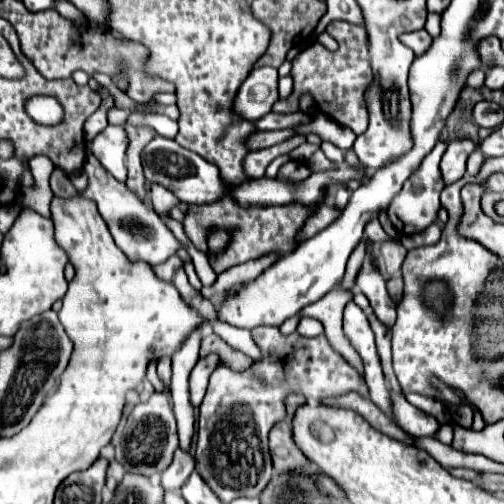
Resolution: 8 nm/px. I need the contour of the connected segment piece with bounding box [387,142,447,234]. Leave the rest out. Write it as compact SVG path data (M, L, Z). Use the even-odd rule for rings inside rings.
M437 142L433 152L429 152L429 156L425 156L425 160L421 162L421 166L417 168L417 172L403 184L401 192L393 198L393 202L387 208L387 216L393 222L393 226L403 232L403 234L415 234L415 232L423 232L431 222L437 220L437 212L441 208L439 204L439 194L445 188L443 180L441 180L441 172L439 172L439 162L441 156L445 152L447 144L445 142Z

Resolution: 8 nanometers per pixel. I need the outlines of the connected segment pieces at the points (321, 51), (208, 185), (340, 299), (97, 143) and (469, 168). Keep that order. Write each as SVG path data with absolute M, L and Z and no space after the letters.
M332 22L326 31L339 42L339 48L335 52L329 52L319 42L313 42L303 52L297 54L293 60L293 92L289 98L277 100L273 104L273 112L277 114L291 114L299 110L299 98L305 94L311 94L315 100L315 106L339 122L341 126L351 128L357 136L367 130L367 106L363 100L363 92L367 84L371 82L371 68L369 68L369 56L367 56L367 36L365 30L357 24L349 22Z
M155 136L141 152L141 162L147 182L157 182L171 190L181 202L189 204L213 204L229 194L229 188L219 178L217 166L203 160L199 154L181 148L175 140Z
M333 290L327 296L323 296L321 300L305 306L299 316L309 316L315 318L323 324L325 328L325 336L329 340L329 344L343 354L343 358L353 364L353 368L357 368L357 372L363 376L363 364L361 364L361 356L357 356L357 350L345 340L345 334L341 330L341 320L343 320L343 308L347 302L351 302L353 298L353 290Z
M107 126L101 134L97 134L91 142L93 156L111 172L119 182L127 180L125 168L125 150L127 150L127 134L121 126Z
M475 150L475 152L469 156L469 160L467 160L466 172L468 174L477 174L477 172L479 172L479 168L481 168L481 164L483 164L483 160L485 160L485 158L483 158L483 154Z

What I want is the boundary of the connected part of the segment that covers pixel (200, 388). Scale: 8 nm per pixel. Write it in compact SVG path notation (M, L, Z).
M209 354L209 356L201 358L197 362L197 366L193 368L191 378L189 378L189 392L191 392L191 404L195 408L201 404L201 400L205 396L205 390L207 390L209 376L215 368L217 368L217 356L215 354Z

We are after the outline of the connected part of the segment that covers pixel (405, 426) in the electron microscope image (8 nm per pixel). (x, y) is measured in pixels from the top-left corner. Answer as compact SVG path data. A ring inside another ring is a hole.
M393 396L391 410L393 410L393 420L399 424L399 428L411 436L417 436L417 438L433 436L439 428L439 422L433 416L411 406L405 400L405 396Z

